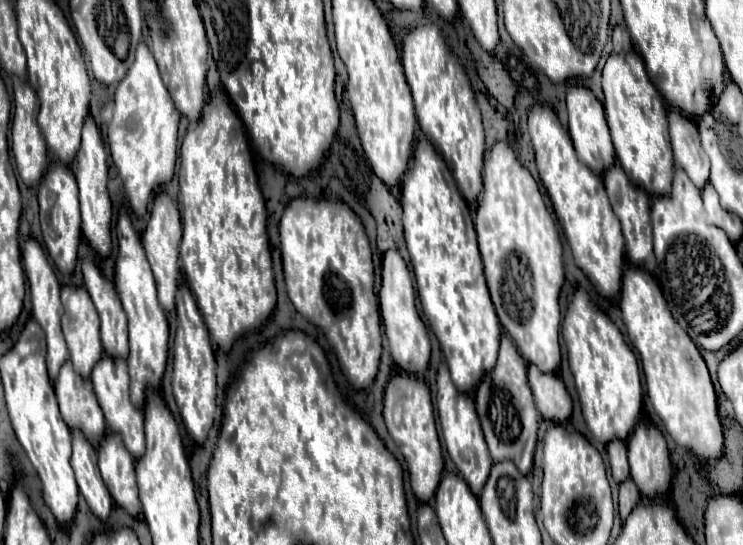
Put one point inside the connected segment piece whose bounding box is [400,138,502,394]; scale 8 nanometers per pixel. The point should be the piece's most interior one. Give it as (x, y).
(439, 234)

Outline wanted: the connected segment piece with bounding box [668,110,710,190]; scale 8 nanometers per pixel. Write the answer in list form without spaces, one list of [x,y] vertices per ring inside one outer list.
[[[678,110],[668,112],[668,124],[670,124],[670,140],[672,140],[672,152],[674,152],[674,164],[680,166],[696,188],[704,188],[710,174],[710,162],[706,152],[700,146],[700,136],[696,122]]]

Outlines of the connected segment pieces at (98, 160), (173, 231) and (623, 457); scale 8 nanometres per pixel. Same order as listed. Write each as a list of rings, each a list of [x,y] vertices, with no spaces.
[[[86,116],[84,130],[82,130],[82,146],[76,156],[74,164],[74,176],[78,182],[78,192],[80,192],[80,214],[82,214],[82,234],[88,240],[88,246],[98,252],[102,258],[110,254],[110,196],[106,192],[106,182],[108,182],[108,154],[106,146],[100,138],[100,132],[90,116]]]
[[[160,194],[154,200],[152,214],[148,220],[148,226],[142,234],[142,246],[146,250],[146,258],[150,262],[156,290],[158,290],[158,302],[166,314],[174,312],[174,296],[178,290],[178,278],[180,278],[180,264],[178,264],[178,250],[180,250],[180,236],[182,236],[182,224],[180,224],[180,212],[176,202],[168,194]]]
[[[612,440],[608,444],[608,458],[610,458],[610,472],[614,482],[624,482],[630,476],[628,470],[628,454],[626,454],[626,444],[622,440]]]

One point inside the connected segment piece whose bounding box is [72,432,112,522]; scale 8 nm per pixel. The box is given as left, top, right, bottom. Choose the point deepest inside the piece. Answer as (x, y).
(91, 485)

